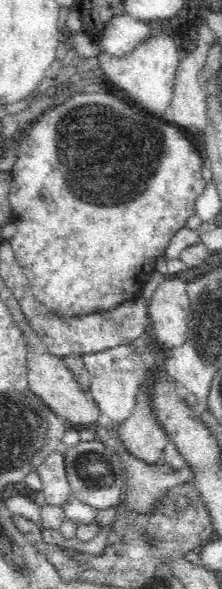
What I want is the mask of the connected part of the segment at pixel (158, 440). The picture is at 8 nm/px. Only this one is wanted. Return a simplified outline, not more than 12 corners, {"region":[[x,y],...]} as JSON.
{"region":[[148,368],[135,409],[119,427],[129,455],[157,465],[170,436],[151,405]]}

